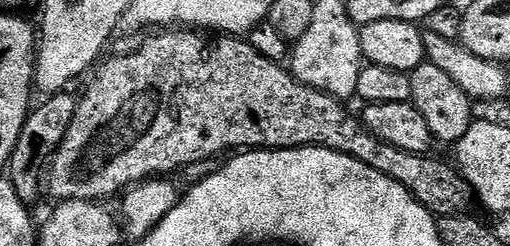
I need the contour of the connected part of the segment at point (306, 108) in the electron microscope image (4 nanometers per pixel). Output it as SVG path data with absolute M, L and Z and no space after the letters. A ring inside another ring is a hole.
M168 27L163 31L152 31L148 38L137 47L133 53L120 53L117 57L109 56L107 60L99 66L100 73L91 74L92 82L88 85L88 90L76 102L76 114L66 131L66 135L60 140L60 145L56 152L51 154L52 170L47 170L46 185L52 188L52 193L60 201L86 200L93 202L103 202L103 197L112 197L123 194L129 187L137 183L145 182L149 179L159 178L161 175L172 175L175 169L184 169L187 165L192 165L195 161L204 161L207 157L216 157L219 153L227 154L229 151L255 151L258 149L303 149L305 147L315 147L318 149L333 149L339 153L350 155L366 167L374 167L382 175L394 179L418 203L422 203L437 218L459 217L467 214L468 209L474 204L474 194L471 186L462 178L459 172L451 164L447 165L444 161L439 161L433 155L417 155L407 153L393 145L387 145L382 139L378 139L368 129L364 128L361 118L352 113L348 113L349 106L345 102L339 101L337 97L332 97L328 93L323 93L317 89L311 89L308 85L302 85L291 72L281 62L272 61L270 58L262 56L258 50L251 46L248 39L241 39L236 35L220 35L216 41L204 41L205 34L200 31L193 31L187 27Z

